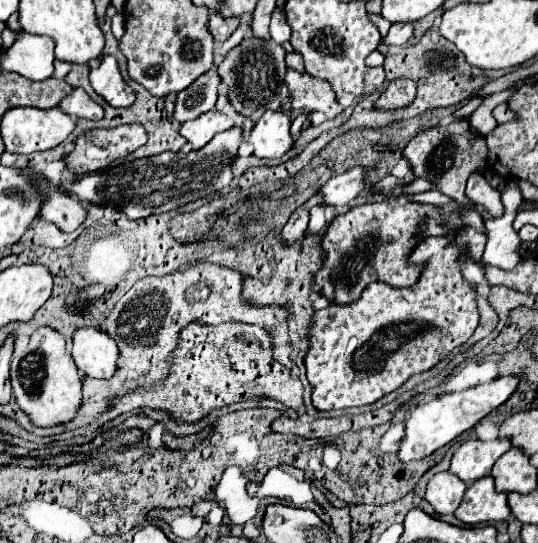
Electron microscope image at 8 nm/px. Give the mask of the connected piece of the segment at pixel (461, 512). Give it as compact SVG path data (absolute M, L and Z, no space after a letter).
M484 476L476 480L464 494L462 504L454 512L454 516L470 526L500 522L510 516L506 494L494 490L492 476Z

